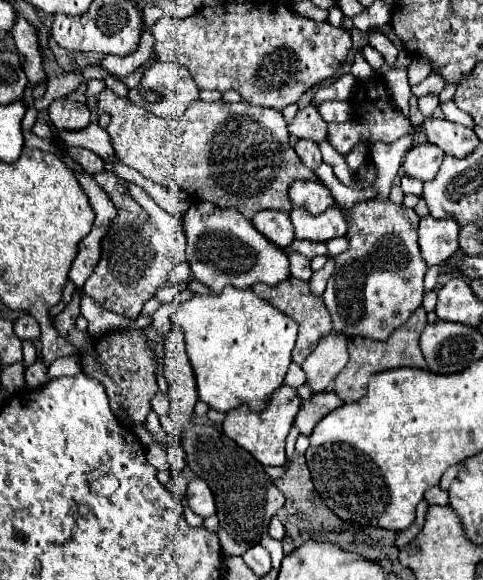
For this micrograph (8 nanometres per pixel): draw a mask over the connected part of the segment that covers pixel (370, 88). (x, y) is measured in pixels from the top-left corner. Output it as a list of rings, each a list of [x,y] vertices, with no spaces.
[[[374,75],[372,79],[368,81],[358,81],[356,83],[356,93],[354,97],[350,99],[352,107],[356,109],[356,115],[346,121],[346,123],[330,123],[328,125],[328,135],[326,135],[326,141],[340,153],[340,155],[346,155],[350,153],[350,149],[354,145],[358,145],[360,141],[366,141],[366,143],[376,143],[376,141],[382,141],[382,143],[392,143],[404,135],[411,135],[412,139],[415,137],[415,126],[404,119],[404,115],[400,115],[394,107],[392,107],[392,101],[390,101],[390,95],[382,83],[382,79],[378,75]]]

